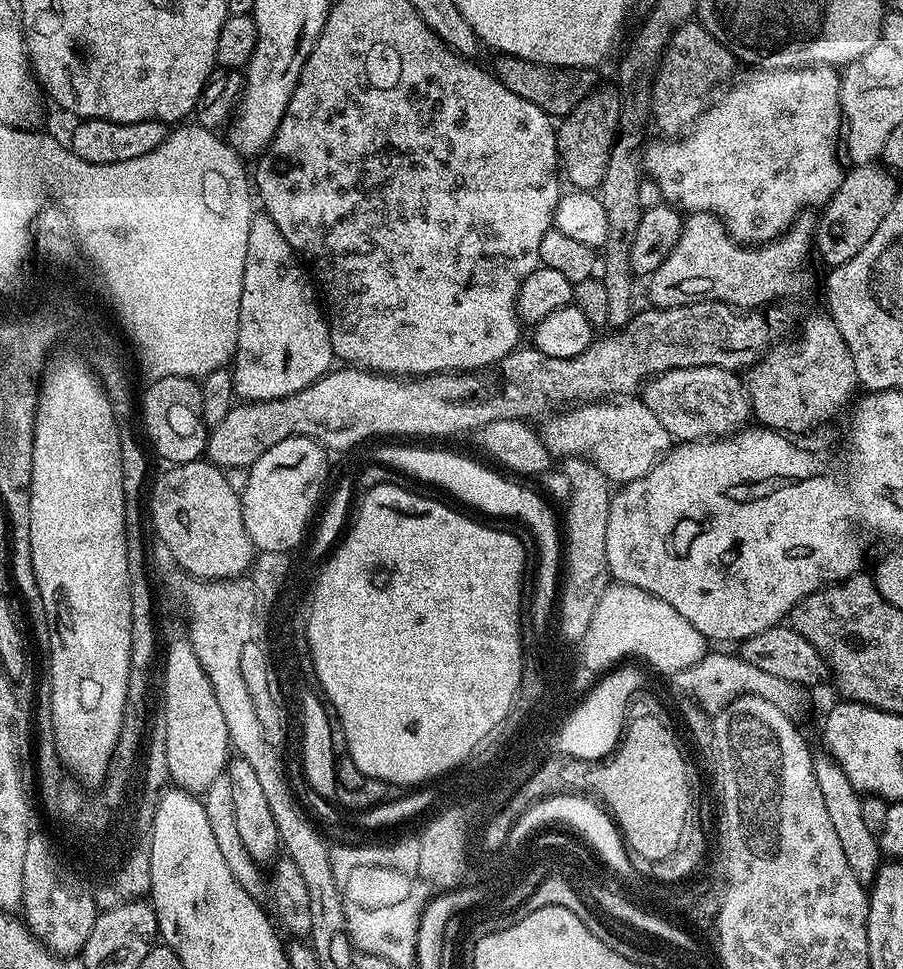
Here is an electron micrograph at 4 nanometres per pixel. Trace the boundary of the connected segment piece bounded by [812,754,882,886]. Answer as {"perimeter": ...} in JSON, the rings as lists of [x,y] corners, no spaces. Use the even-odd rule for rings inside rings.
{"perimeter":[[[827,754],[817,755],[813,759],[814,774],[818,778],[818,788],[822,790],[822,800],[826,802],[826,811],[830,814],[830,823],[834,826],[835,832],[838,833],[838,843],[842,845],[842,850],[846,854],[846,862],[850,865],[850,870],[854,870],[854,878],[858,878],[858,882],[865,886],[871,885],[876,879],[876,871],[882,863],[882,853],[880,851],[880,842],[877,833],[870,831],[862,819],[862,796],[857,792],[854,785],[850,782],[850,778],[846,776],[846,770],[842,770],[842,766],[838,766],[838,762],[833,760]]]}

